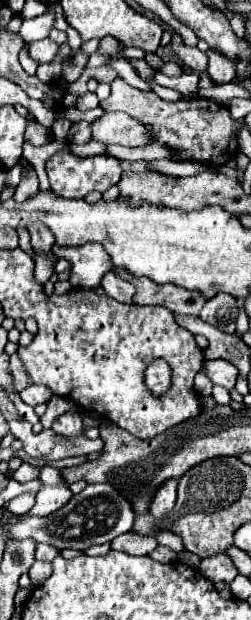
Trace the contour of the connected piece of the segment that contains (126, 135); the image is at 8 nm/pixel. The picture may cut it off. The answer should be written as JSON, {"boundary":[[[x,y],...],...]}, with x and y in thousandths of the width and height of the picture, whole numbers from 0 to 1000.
{"boundary":[[[422,181],[367,200],[367,226],[478,235],[574,235],[598,219],[582,206],[494,181]]]}

